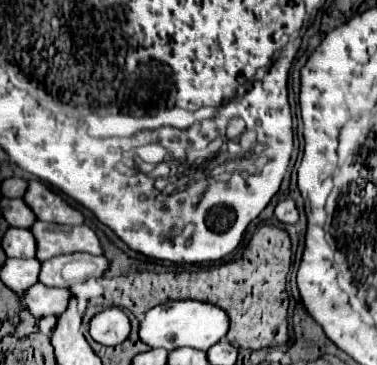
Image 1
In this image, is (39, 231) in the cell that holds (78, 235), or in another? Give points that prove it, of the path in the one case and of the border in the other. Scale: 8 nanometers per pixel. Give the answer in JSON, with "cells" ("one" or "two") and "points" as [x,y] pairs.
{"cells":"one","points":[[58,235]]}

